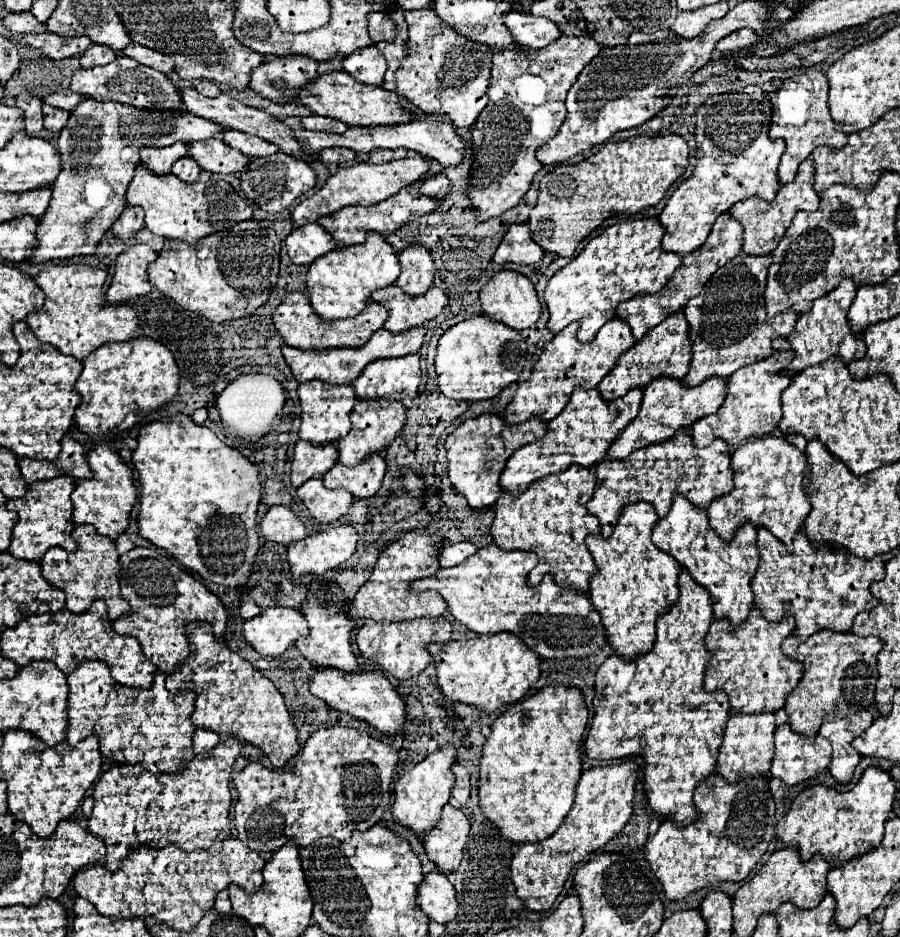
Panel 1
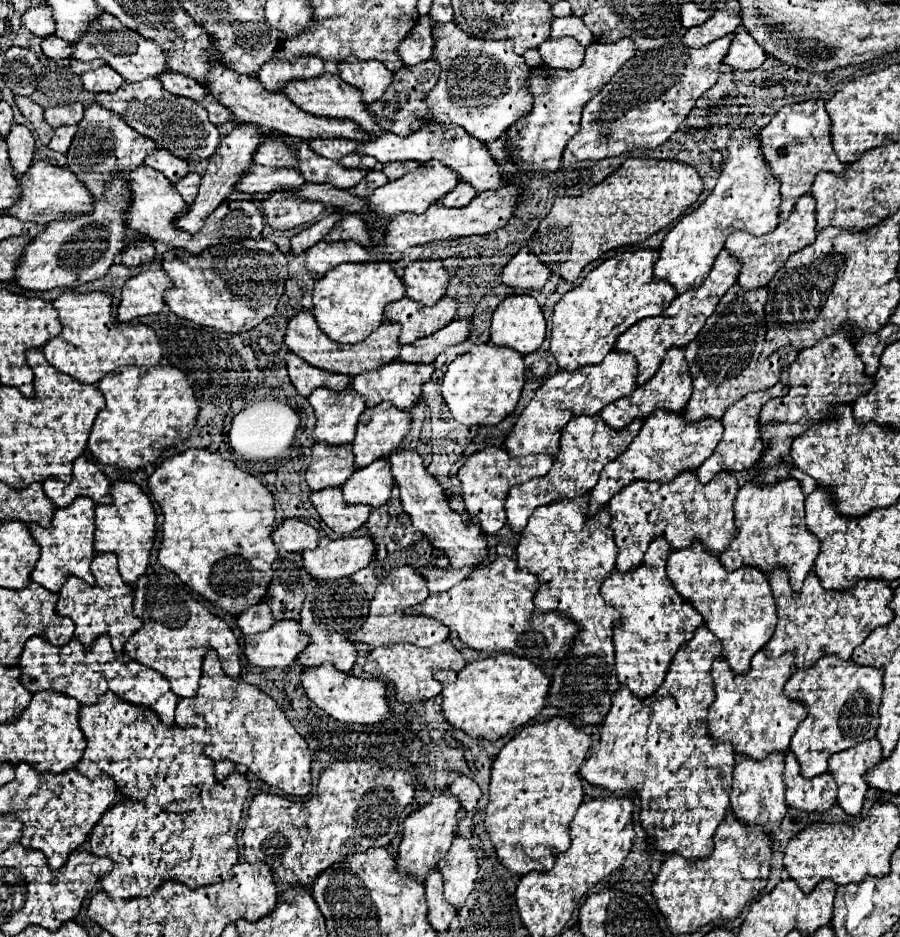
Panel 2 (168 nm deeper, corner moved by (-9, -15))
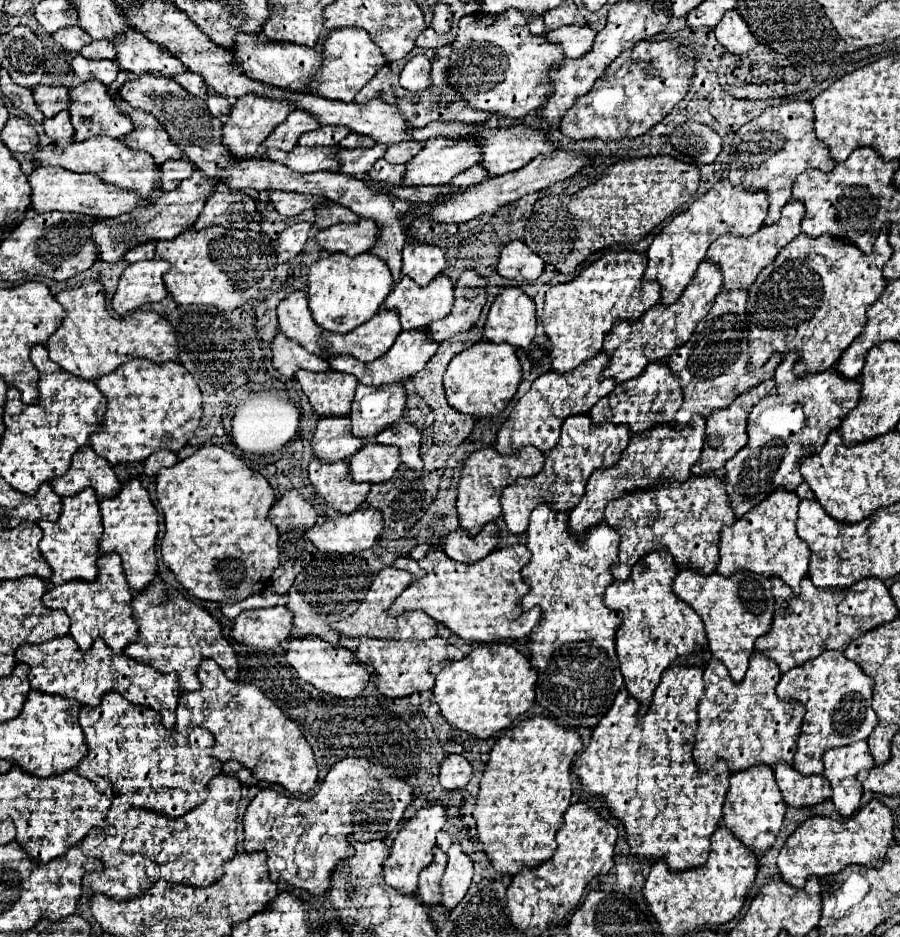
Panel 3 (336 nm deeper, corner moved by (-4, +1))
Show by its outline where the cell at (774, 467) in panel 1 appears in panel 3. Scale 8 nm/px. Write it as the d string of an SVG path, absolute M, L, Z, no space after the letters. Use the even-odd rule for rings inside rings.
M778 488L762 504L744 514L730 528L720 532L720 562L716 572L720 576L732 576L738 570L756 572L768 578L782 578L794 594L800 592L800 580L808 576L810 548L796 534L796 512L800 498L792 492Z

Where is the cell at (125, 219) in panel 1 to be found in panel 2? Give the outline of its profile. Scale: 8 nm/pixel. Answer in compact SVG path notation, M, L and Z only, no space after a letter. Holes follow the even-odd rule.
M143 240L143 244L135 244L131 248L125 248L121 252L121 264L125 266L139 266L139 264L147 264L155 258L155 246L151 240Z

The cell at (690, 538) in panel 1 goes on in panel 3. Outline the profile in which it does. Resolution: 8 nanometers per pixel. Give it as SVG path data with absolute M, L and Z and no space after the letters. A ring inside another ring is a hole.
M680 570L672 588L674 594L678 594L680 600L690 604L694 612L702 618L714 658L728 668L730 678L738 684L748 670L748 660L754 652L756 638L770 632L774 614L770 580L752 572L736 572L730 578L724 578L720 574L702 576L694 570Z

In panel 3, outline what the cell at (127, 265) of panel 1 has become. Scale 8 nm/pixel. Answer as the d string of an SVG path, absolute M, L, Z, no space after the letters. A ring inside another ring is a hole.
M142 260L130 264L118 282L118 290L112 298L112 308L116 314L124 316L138 310L142 304L160 302L166 298L166 288L162 276L170 270L166 260Z

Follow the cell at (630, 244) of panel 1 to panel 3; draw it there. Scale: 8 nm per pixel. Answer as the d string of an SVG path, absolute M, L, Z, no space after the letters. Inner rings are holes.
M606 252L600 260L586 266L576 280L552 286L544 298L544 334L550 340L550 360L554 372L570 372L584 360L602 350L604 336L614 322L638 320L660 300L658 282L642 280L646 256L638 252Z

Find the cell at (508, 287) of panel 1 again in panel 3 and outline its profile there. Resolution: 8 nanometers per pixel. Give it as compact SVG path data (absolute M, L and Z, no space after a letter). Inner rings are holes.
M506 288L490 306L484 326L488 342L512 344L512 348L528 348L536 334L536 306L522 288Z

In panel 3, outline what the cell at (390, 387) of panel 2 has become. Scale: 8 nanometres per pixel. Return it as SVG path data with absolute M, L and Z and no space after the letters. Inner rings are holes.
M420 328L420 330L410 330L410 332L402 332L398 336L398 340L394 342L394 346L390 348L388 354L380 356L378 360L374 362L360 362L352 356L334 356L330 358L330 368L336 370L336 372L346 372L346 374L352 374L358 378L360 384L368 384L368 386L380 386L380 384L392 384L392 382L402 382L410 376L414 376L416 372L420 372L426 362L436 354L438 350L438 342L432 340L428 334L426 334L426 328Z

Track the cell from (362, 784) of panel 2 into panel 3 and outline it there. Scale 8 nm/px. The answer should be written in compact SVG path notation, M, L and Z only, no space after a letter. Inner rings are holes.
M346 758L330 768L320 786L320 792L310 800L288 798L272 788L260 790L244 814L244 852L266 852L270 880L306 890L314 896L322 896L326 890L330 890L330 876L338 862L354 854L354 849L346 838L354 836L358 842L384 840L404 818L404 810L410 806L410 802L412 788L394 776L388 768L362 758Z

